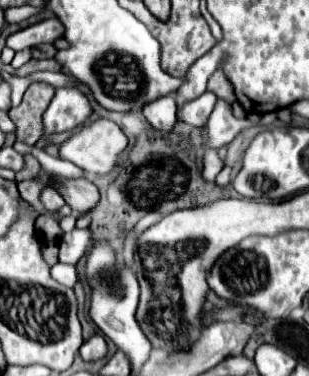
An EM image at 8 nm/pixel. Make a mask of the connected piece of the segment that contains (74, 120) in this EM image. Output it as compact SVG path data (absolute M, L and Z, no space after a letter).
M57 88L49 108L43 114L43 136L35 146L45 150L49 146L49 136L77 128L89 118L89 114L89 100L79 88Z

